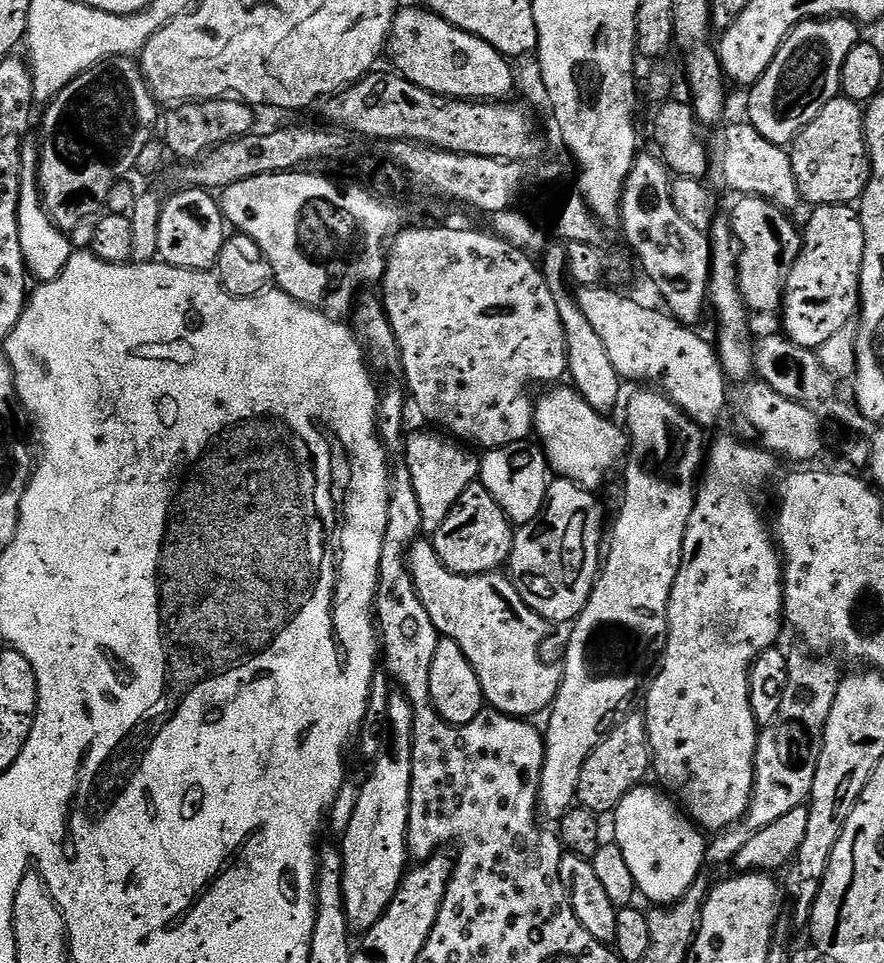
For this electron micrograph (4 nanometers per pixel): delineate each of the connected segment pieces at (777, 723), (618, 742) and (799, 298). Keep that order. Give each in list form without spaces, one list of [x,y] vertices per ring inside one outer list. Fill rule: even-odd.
[[[800,648],[788,652],[788,677],[784,692],[778,697],[774,718],[763,725],[760,740],[756,743],[756,773],[750,806],[739,824],[724,829],[707,841],[706,860],[709,865],[731,865],[742,846],[754,834],[773,825],[790,810],[807,805],[812,795],[814,774],[818,774],[818,762],[824,749],[826,718],[830,718],[830,706],[834,706],[842,672],[830,660],[831,657],[817,656]]]
[[[625,715],[600,741],[590,758],[586,758],[586,766],[582,766],[582,778],[578,778],[576,791],[579,807],[589,808],[597,814],[615,813],[622,798],[626,798],[630,790],[645,783],[644,775],[650,772],[652,767],[652,747],[648,741],[645,717]]]
[[[822,204],[802,228],[800,256],[796,259],[792,272],[788,276],[788,286],[784,293],[782,317],[789,340],[798,346],[820,350],[823,344],[837,339],[847,323],[854,320],[860,306],[860,275],[866,250],[866,238],[862,230],[859,211],[846,204]]]

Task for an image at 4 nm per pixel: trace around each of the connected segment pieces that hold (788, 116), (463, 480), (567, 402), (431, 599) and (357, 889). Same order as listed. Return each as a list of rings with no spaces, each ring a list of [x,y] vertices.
[[[835,15],[831,18],[821,18],[818,20],[805,20],[803,24],[796,25],[792,33],[785,38],[784,44],[778,50],[778,54],[770,62],[770,66],[765,70],[764,76],[751,85],[748,96],[748,116],[747,119],[770,142],[781,146],[791,145],[796,139],[796,135],[818,114],[822,114],[824,107],[833,98],[841,95],[840,79],[842,78],[842,62],[846,62],[846,54],[854,50],[856,44],[861,43],[861,29],[857,21]]]
[[[428,430],[432,432],[416,432],[409,433],[405,439],[404,460],[412,475],[414,482],[414,490],[418,494],[418,506],[422,509],[422,518],[424,519],[424,532],[434,534],[442,526],[442,522],[446,522],[446,516],[450,514],[450,510],[454,510],[454,506],[458,502],[458,498],[462,498],[462,494],[471,486],[477,483],[480,476],[481,461],[470,453],[467,447],[461,443],[450,439],[445,433]]]
[[[556,386],[549,396],[536,400],[534,432],[548,454],[551,471],[557,477],[572,480],[575,484],[595,493],[612,471],[621,467],[630,451],[630,441],[625,429],[601,413],[594,411],[571,386]]]
[[[421,538],[412,545],[408,554],[408,568],[412,571],[414,578],[414,586],[418,590],[418,598],[422,598],[422,606],[426,606],[426,614],[430,614],[430,622],[434,622],[437,632],[445,640],[453,640],[456,645],[462,650],[462,654],[466,654],[466,658],[472,663],[472,669],[478,674],[478,682],[484,691],[485,701],[495,711],[504,712],[508,716],[517,718],[536,718],[541,714],[547,713],[549,709],[556,703],[556,695],[560,689],[560,682],[562,679],[562,672],[559,667],[551,668],[550,665],[544,664],[544,660],[540,657],[540,647],[544,644],[544,639],[548,636],[548,628],[550,629],[549,621],[542,619],[533,608],[526,606],[524,599],[518,594],[518,590],[512,585],[511,579],[507,575],[500,572],[487,572],[481,576],[463,576],[462,574],[454,574],[448,567],[445,566],[438,558],[433,541],[428,538]]]
[[[399,690],[393,691],[388,700],[384,745],[378,758],[371,761],[370,768],[372,773],[365,778],[352,808],[352,817],[344,828],[344,841],[338,844],[344,859],[342,894],[346,902],[346,918],[356,934],[369,932],[378,918],[382,918],[410,864],[408,819],[414,774],[414,710]]]

